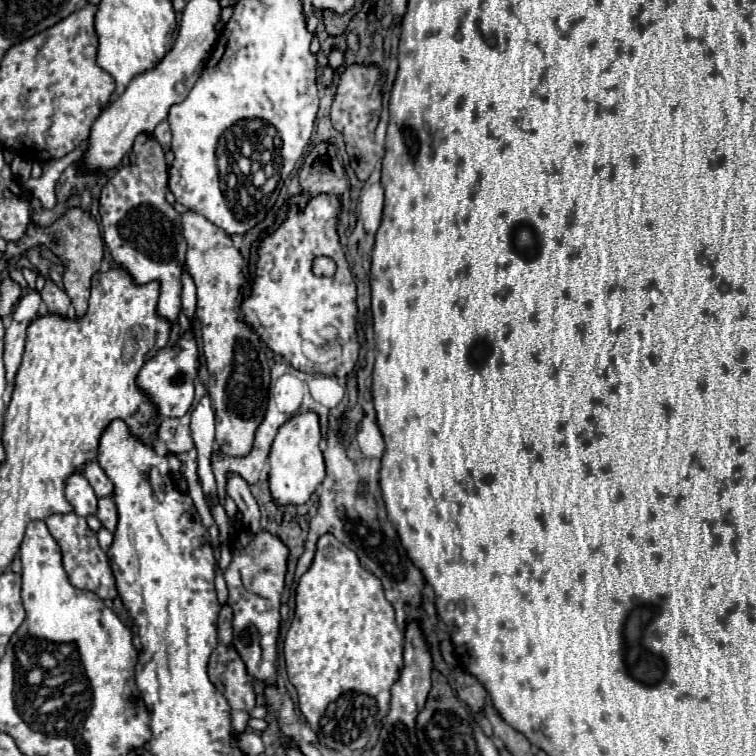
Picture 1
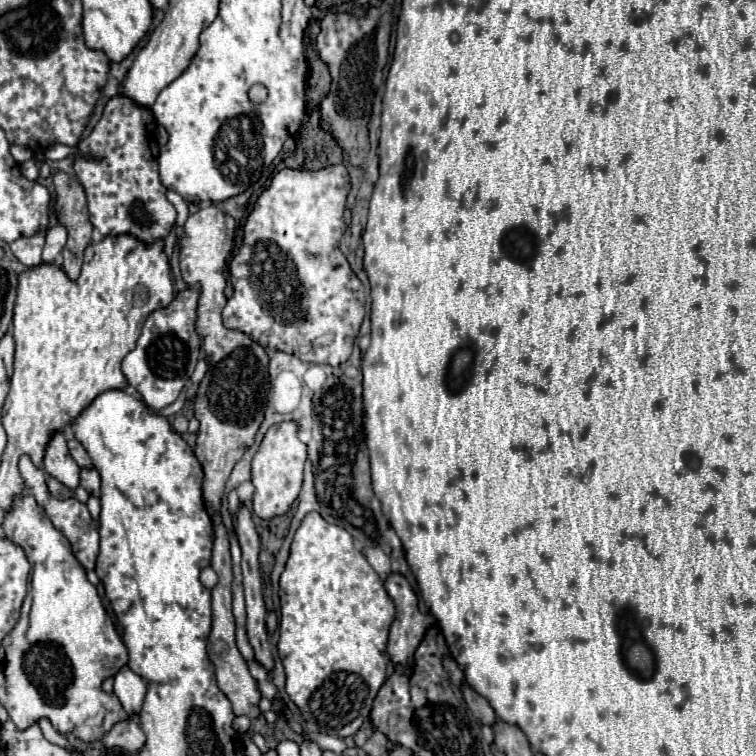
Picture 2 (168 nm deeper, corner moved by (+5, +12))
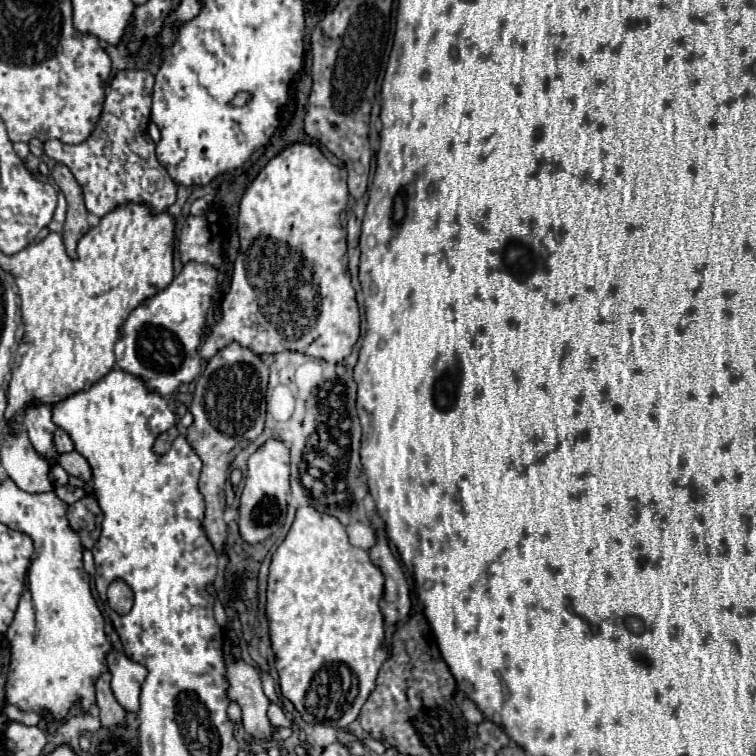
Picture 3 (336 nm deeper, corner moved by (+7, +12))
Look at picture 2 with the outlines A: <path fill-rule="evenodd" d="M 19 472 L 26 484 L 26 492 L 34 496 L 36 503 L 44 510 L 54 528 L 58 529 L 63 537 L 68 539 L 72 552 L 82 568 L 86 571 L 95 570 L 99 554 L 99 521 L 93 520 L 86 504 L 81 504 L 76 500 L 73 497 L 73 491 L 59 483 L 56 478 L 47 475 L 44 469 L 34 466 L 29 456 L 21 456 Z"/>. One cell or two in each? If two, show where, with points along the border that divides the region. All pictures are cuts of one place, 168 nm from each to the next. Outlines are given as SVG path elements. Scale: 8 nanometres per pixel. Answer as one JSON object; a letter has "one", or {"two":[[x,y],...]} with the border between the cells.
{"A":{"two":[[47,475],[44,481],[45,486],[53,497],[58,499],[72,497]]}}

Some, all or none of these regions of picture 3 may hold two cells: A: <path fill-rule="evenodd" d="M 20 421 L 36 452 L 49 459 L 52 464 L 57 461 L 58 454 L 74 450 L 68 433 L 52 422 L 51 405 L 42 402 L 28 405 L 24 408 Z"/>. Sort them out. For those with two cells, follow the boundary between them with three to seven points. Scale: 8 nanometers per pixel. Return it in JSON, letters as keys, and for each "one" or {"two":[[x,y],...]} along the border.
{"A":{"two":[[57,427],[52,433],[52,447],[57,454]]}}

